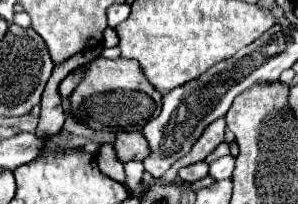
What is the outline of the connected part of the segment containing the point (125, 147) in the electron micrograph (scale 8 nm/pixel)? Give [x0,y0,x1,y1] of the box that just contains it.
[115,131,149,163]

